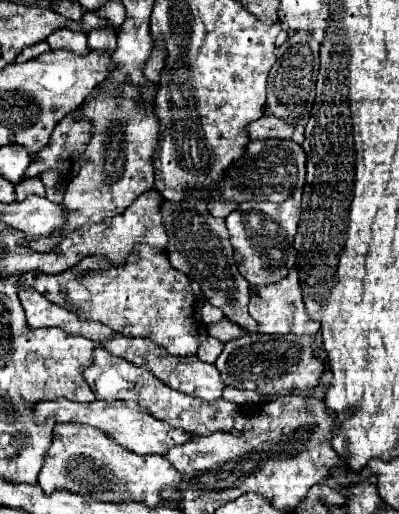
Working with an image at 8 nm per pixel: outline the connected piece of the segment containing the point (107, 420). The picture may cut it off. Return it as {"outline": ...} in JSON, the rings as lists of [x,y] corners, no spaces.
{"outline":[[[58,399],[58,401],[46,401],[46,403],[38,403],[36,405],[36,421],[44,423],[48,417],[54,417],[56,423],[76,423],[76,425],[90,425],[98,431],[102,431],[104,435],[112,437],[118,445],[122,445],[124,449],[132,451],[132,453],[140,453],[140,455],[148,455],[148,453],[158,453],[164,455],[170,447],[186,443],[192,439],[190,433],[184,433],[180,429],[172,429],[168,425],[164,425],[162,421],[156,421],[152,415],[144,413],[140,407],[128,409],[122,401],[114,401],[114,403],[104,403],[104,401],[92,401],[92,403],[72,403],[68,399]]]}

